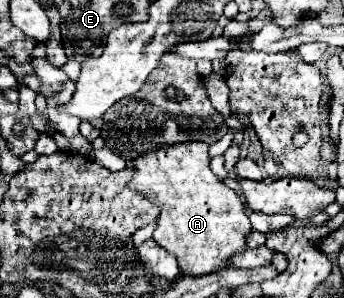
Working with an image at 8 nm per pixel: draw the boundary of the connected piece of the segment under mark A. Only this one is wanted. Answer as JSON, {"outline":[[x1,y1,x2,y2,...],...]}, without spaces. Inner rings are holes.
{"outline":[[191,142,191,144,175,144,167,148,159,148,155,152,149,152,147,156,141,156,139,160,133,160,131,166,137,168,135,176,129,182,129,188,143,194,147,200,155,202,161,210,157,218,157,228,153,232,153,240,165,248,167,252,177,256,179,270,183,276,205,276,223,268,229,268,231,256,237,252,243,252,248,248,246,235,251,231,251,223,241,198,235,190,227,188,211,170,209,170,209,146,203,142]]}

